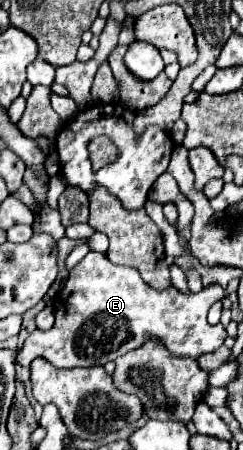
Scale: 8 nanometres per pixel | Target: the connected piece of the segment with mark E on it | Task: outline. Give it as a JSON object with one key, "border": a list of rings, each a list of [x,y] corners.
{"border":[[[89,251],[81,259],[79,265],[69,273],[67,283],[59,293],[63,309],[55,309],[55,325],[47,331],[39,329],[33,331],[25,339],[25,343],[17,355],[17,361],[23,367],[29,367],[29,363],[35,357],[45,357],[55,367],[95,367],[95,365],[105,365],[107,361],[115,361],[117,357],[125,355],[127,351],[145,345],[145,341],[161,341],[173,355],[199,359],[205,353],[217,351],[227,337],[223,325],[207,323],[209,307],[223,297],[225,297],[225,289],[219,283],[211,283],[211,285],[203,287],[199,293],[191,293],[191,291],[181,293],[175,285],[171,285],[163,291],[155,289],[141,279],[137,269],[113,265],[107,255]]]}

